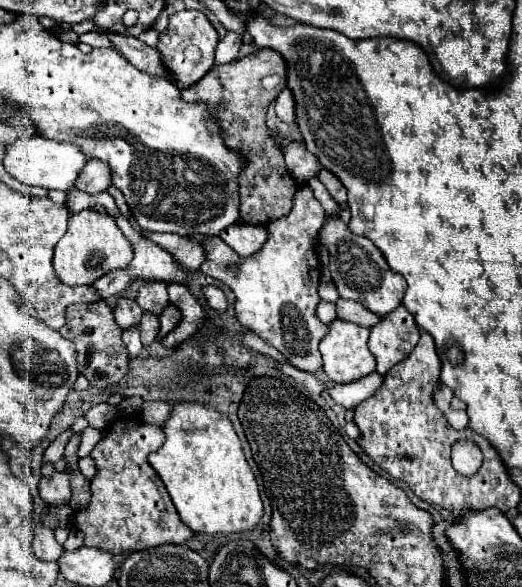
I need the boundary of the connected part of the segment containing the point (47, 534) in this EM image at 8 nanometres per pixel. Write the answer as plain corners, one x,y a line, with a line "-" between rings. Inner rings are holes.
41,522
33,528
33,532
35,532
35,540
33,540
35,556
41,560
57,560
63,552
63,546
57,544
57,540
53,536
53,528
49,528

